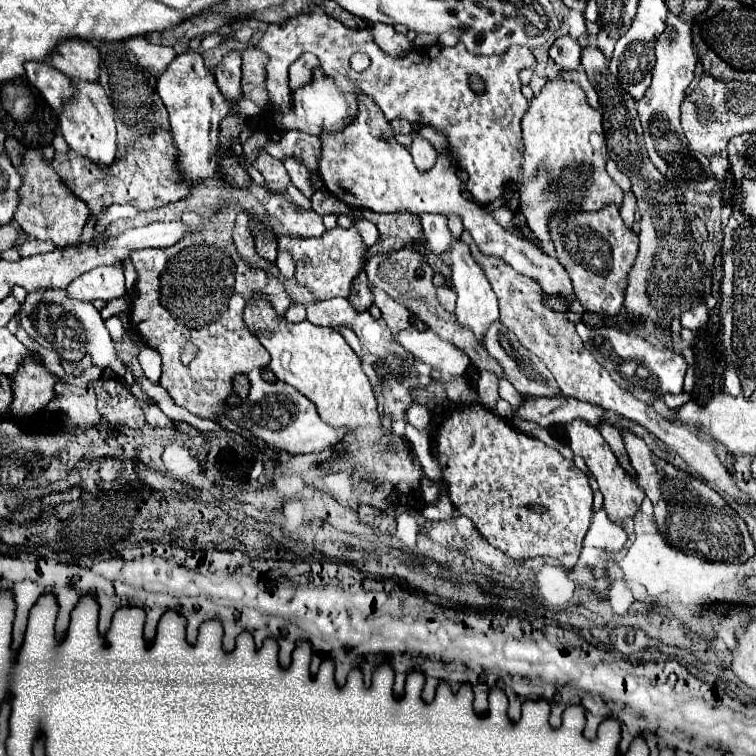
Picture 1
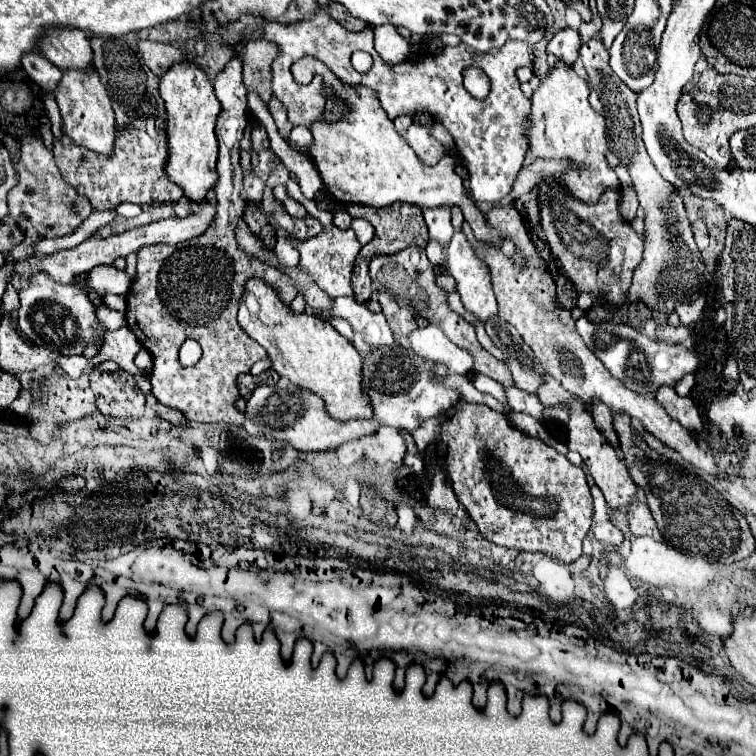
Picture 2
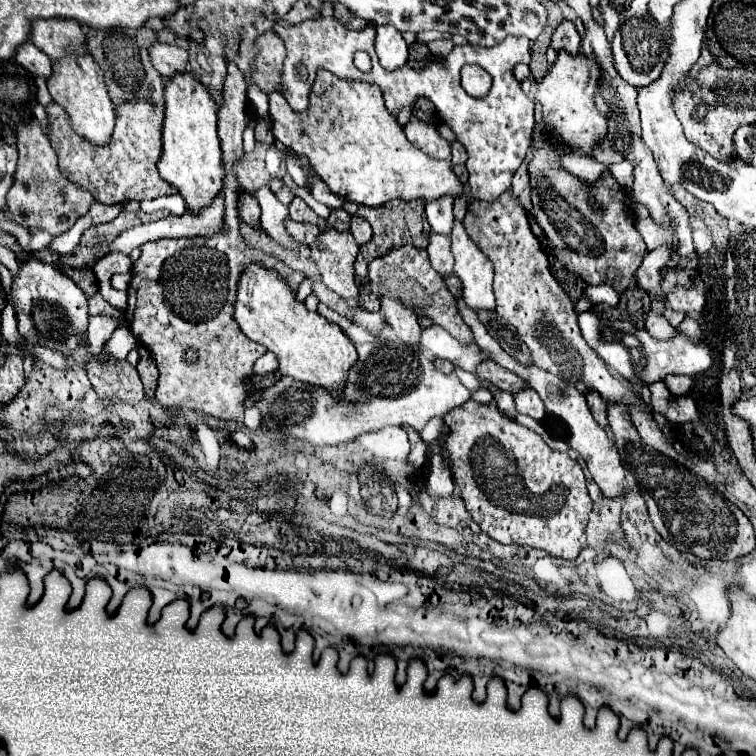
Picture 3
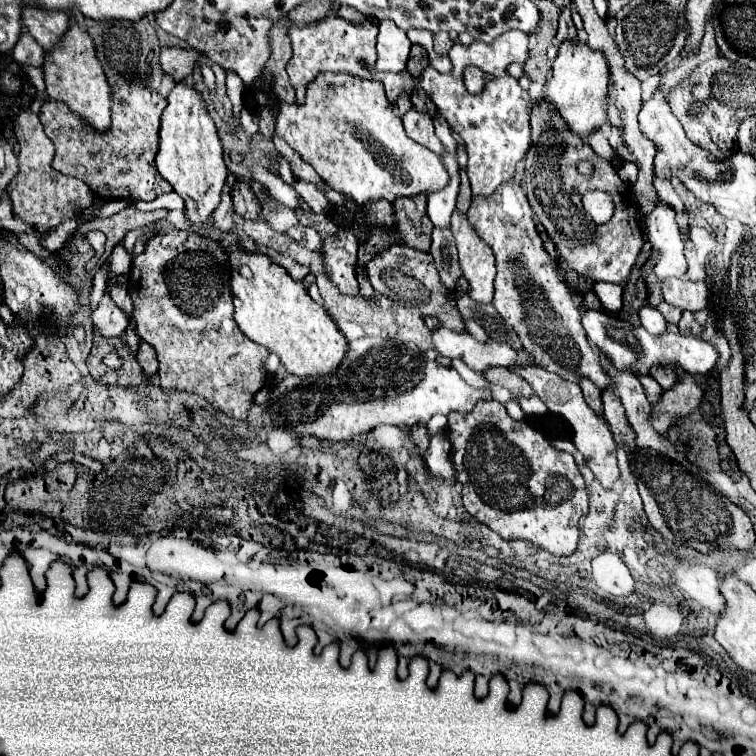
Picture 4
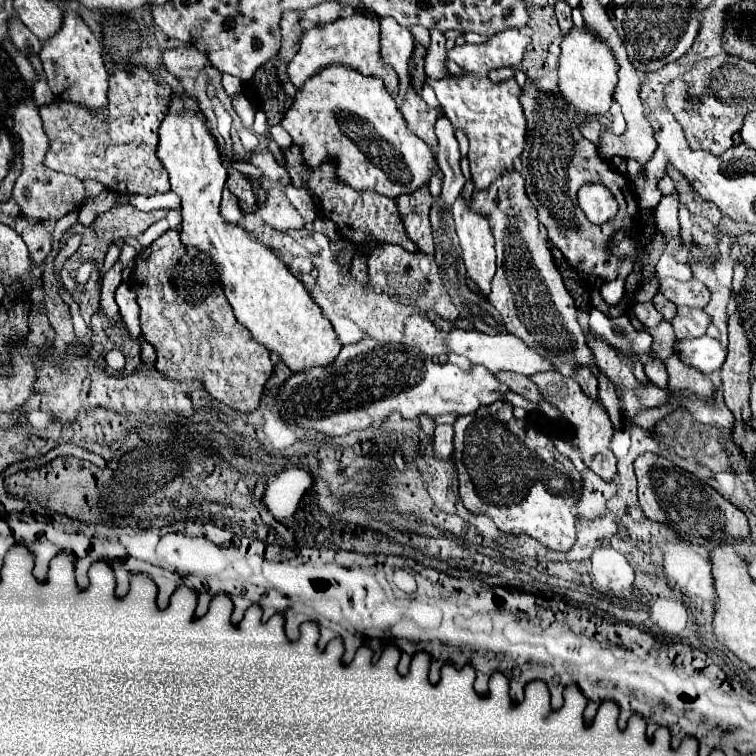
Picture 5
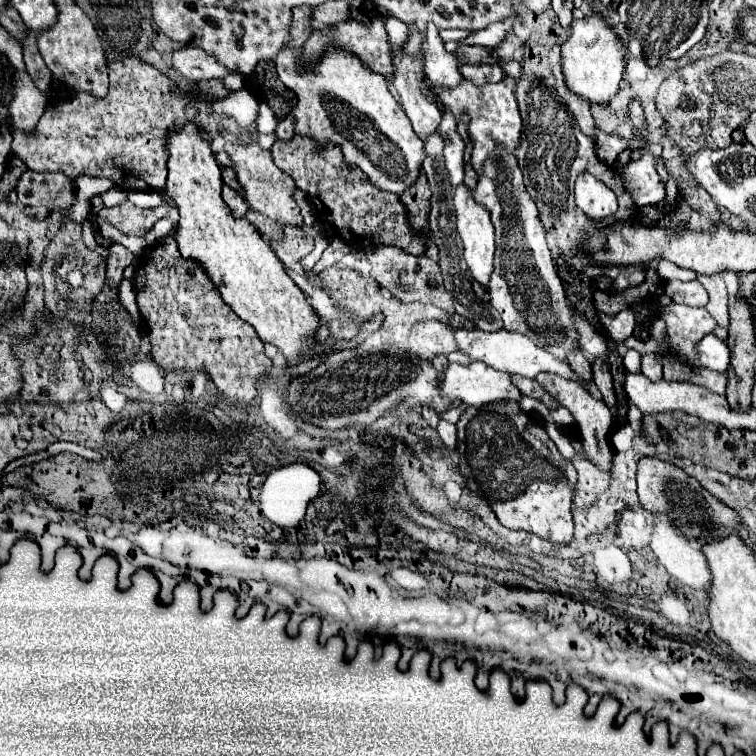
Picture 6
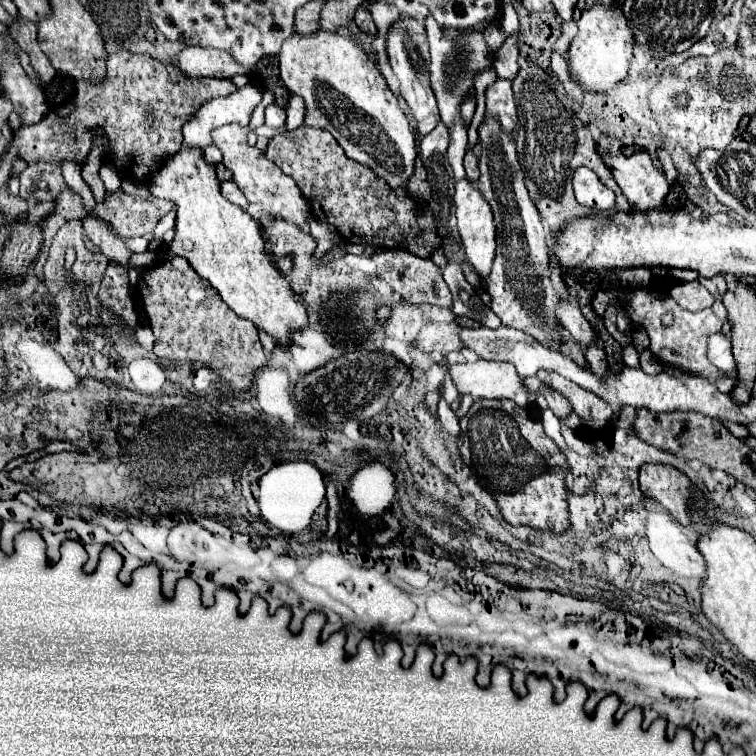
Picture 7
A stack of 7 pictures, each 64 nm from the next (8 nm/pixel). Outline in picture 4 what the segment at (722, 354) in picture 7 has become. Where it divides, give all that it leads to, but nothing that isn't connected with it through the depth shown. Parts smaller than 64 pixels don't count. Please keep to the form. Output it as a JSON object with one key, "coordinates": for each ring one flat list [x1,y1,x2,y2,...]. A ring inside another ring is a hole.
{"coordinates":[[586,310,582,314,582,326,586,330,586,336,592,346,596,346,600,352,606,354,606,358,624,372,632,372,636,376,648,376,652,366,672,366,680,368,688,374,706,374,714,368,718,360,718,350,708,344,706,340,694,338,694,336,684,336,684,334,662,334,662,336,652,336,648,334,642,326,630,326,624,320,618,318,608,318,606,314,598,310]]}

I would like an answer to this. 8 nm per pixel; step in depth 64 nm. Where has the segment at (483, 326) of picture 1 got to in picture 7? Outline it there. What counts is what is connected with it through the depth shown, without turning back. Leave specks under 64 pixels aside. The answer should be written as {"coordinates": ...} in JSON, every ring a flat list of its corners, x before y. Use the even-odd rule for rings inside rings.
{"coordinates":[[466,180,456,182,456,192,454,192,454,206,456,206,456,218,458,218,458,232,466,250,466,260,468,264,476,270,476,274,486,280,492,268,494,260,494,250,496,250,496,234,494,234,494,220,492,220,492,210,488,202,480,196,480,192]]}

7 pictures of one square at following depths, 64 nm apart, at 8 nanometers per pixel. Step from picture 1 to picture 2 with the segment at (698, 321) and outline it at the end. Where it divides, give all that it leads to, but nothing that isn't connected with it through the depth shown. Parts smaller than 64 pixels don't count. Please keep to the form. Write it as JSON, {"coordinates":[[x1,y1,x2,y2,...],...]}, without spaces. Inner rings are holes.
{"coordinates":[[698,298,692,304,684,304,684,302,676,304,676,314,680,316,680,322,684,326,694,326,700,320,702,312,704,312,704,298]]}

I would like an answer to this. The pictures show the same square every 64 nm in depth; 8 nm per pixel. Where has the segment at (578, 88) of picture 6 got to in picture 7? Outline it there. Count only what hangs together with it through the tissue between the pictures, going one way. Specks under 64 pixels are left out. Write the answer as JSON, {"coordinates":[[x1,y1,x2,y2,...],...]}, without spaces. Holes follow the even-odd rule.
{"coordinates":[[594,4,590,10,582,12,582,18,578,20,578,34,572,38,568,48,568,68,584,92,606,94,626,76,634,48,632,38,634,32,628,28,620,8]]}

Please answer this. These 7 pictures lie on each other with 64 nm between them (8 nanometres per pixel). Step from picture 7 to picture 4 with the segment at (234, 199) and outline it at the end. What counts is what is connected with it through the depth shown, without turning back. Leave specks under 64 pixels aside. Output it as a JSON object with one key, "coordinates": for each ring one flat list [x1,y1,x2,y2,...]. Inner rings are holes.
{"coordinates":[[229,175,222,190,222,202,212,214,212,226,216,228,216,232,228,232,234,226,234,218,232,218,234,208,232,208,232,196,230,196,230,190,234,182,235,177]]}

